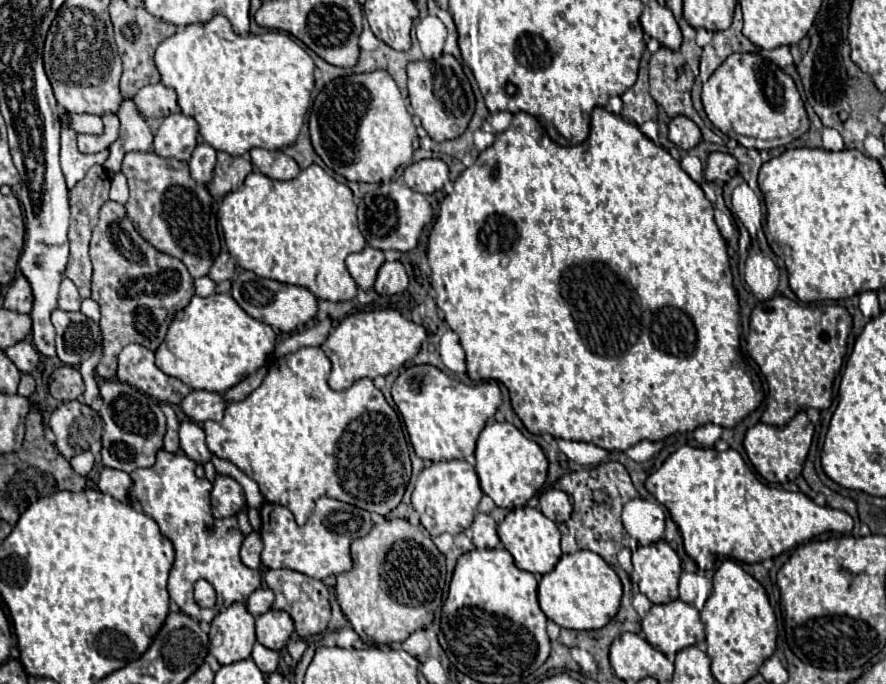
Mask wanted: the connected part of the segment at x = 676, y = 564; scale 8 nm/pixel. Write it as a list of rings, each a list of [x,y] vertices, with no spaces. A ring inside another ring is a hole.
[[[666,541],[638,545],[632,553],[632,563],[634,571],[630,579],[652,603],[678,599],[678,577],[682,573],[680,557]]]

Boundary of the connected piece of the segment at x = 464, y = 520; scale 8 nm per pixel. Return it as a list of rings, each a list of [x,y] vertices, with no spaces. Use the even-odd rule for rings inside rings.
[[[440,461],[422,469],[416,479],[416,487],[412,493],[412,505],[420,515],[420,523],[426,531],[436,537],[440,533],[458,535],[472,525],[476,515],[476,507],[482,499],[482,489],[478,483],[476,469],[466,461]]]

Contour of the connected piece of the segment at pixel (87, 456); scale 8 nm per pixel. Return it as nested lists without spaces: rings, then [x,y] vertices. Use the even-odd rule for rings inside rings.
[[[86,451],[86,453],[80,453],[78,457],[72,457],[70,459],[70,465],[72,465],[72,469],[78,473],[78,475],[88,475],[90,473],[90,469],[92,469],[92,465],[94,465],[94,455],[90,453],[90,451]]]

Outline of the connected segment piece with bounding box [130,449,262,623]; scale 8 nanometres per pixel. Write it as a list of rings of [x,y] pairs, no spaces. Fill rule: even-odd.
[[[160,449],[156,453],[156,463],[152,467],[148,467],[148,469],[134,469],[130,473],[130,479],[132,479],[132,495],[142,505],[142,511],[146,515],[150,515],[158,523],[160,531],[174,545],[176,561],[172,565],[170,577],[168,577],[168,595],[170,595],[170,599],[180,607],[182,613],[186,613],[186,615],[190,615],[190,617],[194,617],[198,621],[210,623],[220,613],[220,609],[232,605],[234,601],[246,603],[248,595],[262,585],[262,573],[258,569],[248,569],[240,561],[240,547],[242,547],[244,535],[238,529],[236,517],[226,517],[226,519],[214,519],[212,517],[210,497],[208,497],[210,491],[212,491],[212,483],[208,479],[198,479],[194,469],[196,469],[196,463],[192,459],[188,459],[184,453],[170,453],[166,449]],[[198,579],[206,579],[216,589],[218,601],[216,601],[216,605],[212,609],[202,609],[194,601],[194,591],[192,589],[194,589],[194,583]]]

